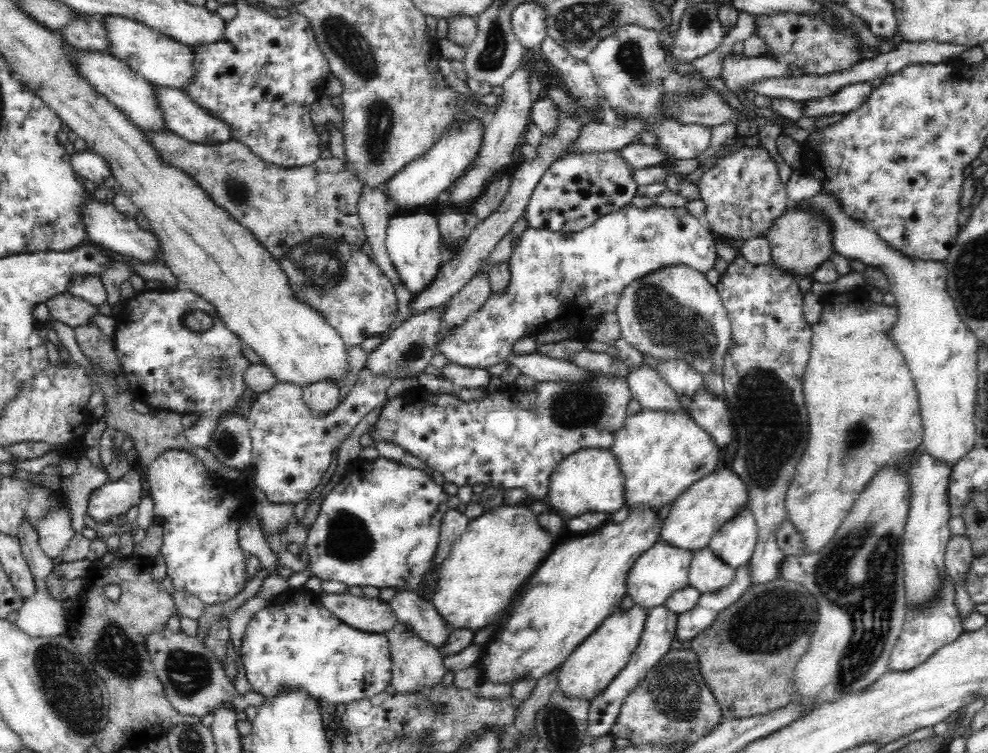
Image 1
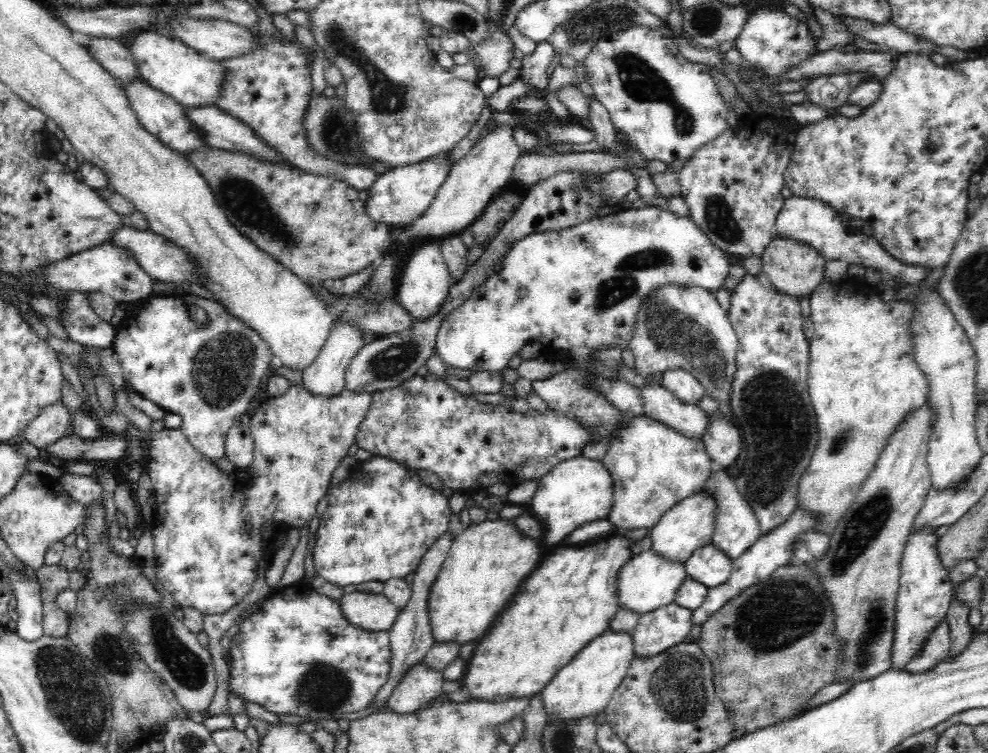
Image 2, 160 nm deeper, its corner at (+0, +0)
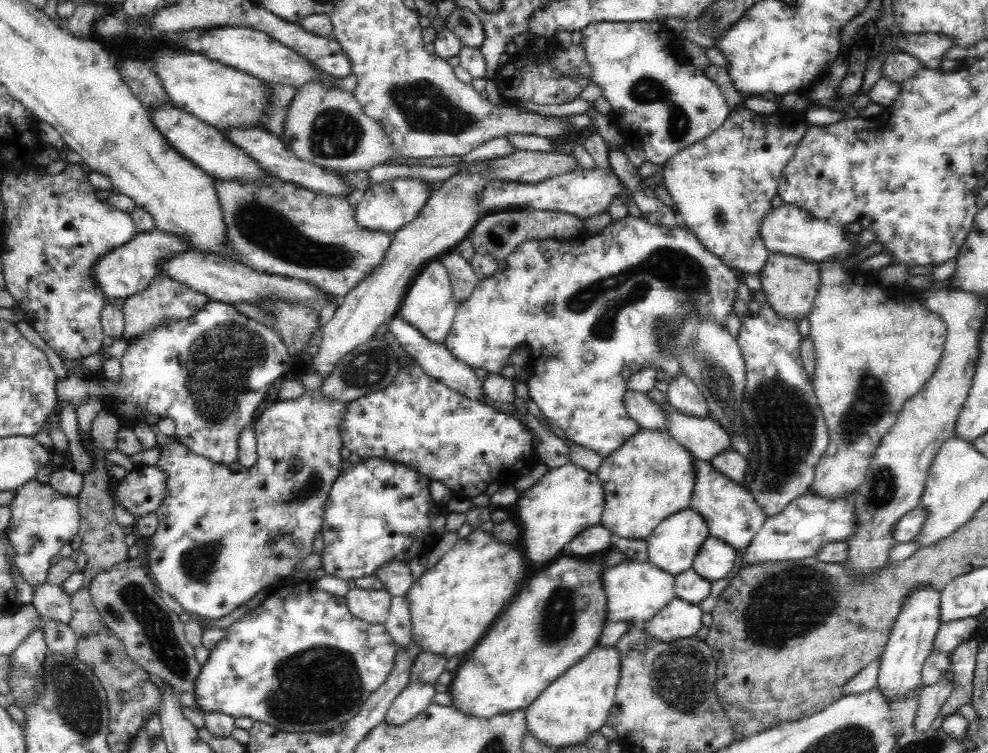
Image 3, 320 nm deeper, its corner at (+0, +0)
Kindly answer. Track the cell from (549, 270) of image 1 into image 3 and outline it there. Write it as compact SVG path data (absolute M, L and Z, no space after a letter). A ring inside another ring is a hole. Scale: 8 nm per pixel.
M623 218L620 222L612 223L596 236L582 236L570 242L558 242L555 238L546 238L544 242L538 240L525 241L524 244L517 246L514 252L509 253L506 262L506 270L498 272L491 277L485 277L479 281L474 292L463 303L457 305L456 314L453 320L451 333L446 337L445 347L462 362L469 364L472 368L484 368L488 373L499 374L504 366L508 365L508 357L512 350L519 345L527 345L530 348L531 376L527 382L529 395L548 416L549 420L556 424L562 433L567 437L567 441L573 442L577 446L588 448L600 454L604 458L610 453L616 452L621 445L625 444L630 437L634 436L641 428L640 425L628 414L625 409L624 395L626 394L627 381L622 379L620 373L624 368L631 364L654 366L658 370L663 370L668 380L683 374L681 364L677 359L664 360L660 356L660 340L656 340L656 327L664 324L664 320L680 320L684 317L687 310L698 309L698 316L706 317L708 320L715 321L716 324L724 325L728 316L733 312L733 304L736 301L736 290L740 282L731 269L717 257L715 253L708 251L707 248L698 241L695 233L684 227L670 228L658 224L650 224L642 218Z

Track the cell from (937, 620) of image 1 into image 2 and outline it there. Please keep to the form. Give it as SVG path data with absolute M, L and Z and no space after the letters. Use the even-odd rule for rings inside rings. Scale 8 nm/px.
M942 621L927 638L919 655L905 666L905 670L909 673L925 673L935 667L948 656L948 644L950 644L949 626L946 621Z

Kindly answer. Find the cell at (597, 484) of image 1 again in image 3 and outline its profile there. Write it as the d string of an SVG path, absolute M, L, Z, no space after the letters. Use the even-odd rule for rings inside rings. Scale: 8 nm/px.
M571 463L562 465L561 468L548 469L547 474L537 484L519 494L517 503L510 508L511 519L520 527L518 543L523 548L528 564L540 568L548 560L564 552L567 544L580 532L599 524L604 506L604 489L596 473L588 473L586 469Z

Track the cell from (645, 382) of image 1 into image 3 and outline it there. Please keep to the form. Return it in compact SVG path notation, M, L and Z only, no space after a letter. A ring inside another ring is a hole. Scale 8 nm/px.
M667 402L661 410L665 411L670 435L696 460L711 463L716 456L732 450L731 436L709 416L684 416Z

